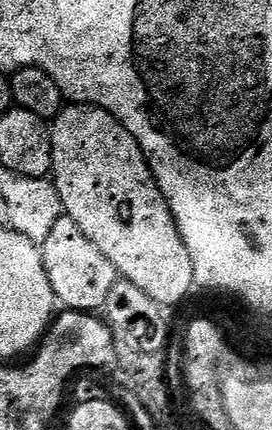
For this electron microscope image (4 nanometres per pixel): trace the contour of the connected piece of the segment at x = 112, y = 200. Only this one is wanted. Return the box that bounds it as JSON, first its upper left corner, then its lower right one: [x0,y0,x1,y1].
[49,104,196,308]

